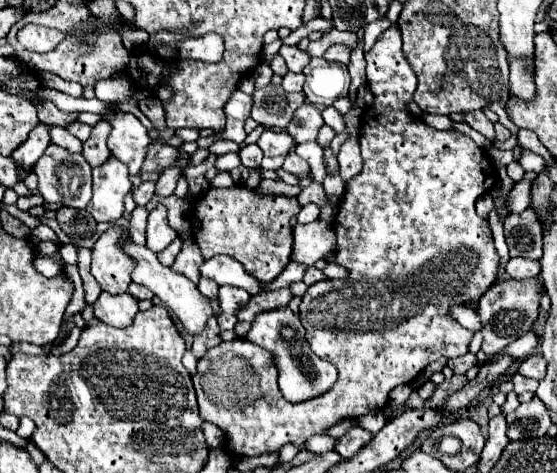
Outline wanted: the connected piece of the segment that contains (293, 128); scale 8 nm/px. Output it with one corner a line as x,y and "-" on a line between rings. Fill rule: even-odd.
303,104
293,114
293,120
287,126
287,132
289,132
289,136
293,136
293,140
297,144
303,144
303,142
317,140
321,126
323,126
323,118
321,118
321,112
317,110
317,106

